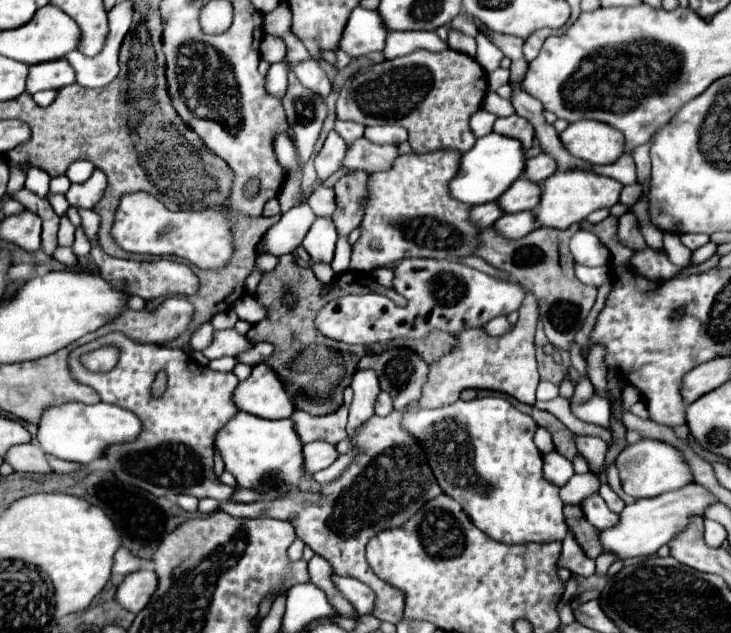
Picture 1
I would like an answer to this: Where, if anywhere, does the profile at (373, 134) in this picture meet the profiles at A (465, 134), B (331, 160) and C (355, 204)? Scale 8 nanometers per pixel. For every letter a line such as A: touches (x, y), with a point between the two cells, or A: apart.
A: touches (407, 131)
B: apart
C: apart

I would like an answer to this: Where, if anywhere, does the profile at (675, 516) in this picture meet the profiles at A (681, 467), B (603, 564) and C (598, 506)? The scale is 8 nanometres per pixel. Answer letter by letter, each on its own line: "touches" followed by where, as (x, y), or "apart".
A: touches (665, 492)
B: touches (613, 552)
C: touches (612, 526)

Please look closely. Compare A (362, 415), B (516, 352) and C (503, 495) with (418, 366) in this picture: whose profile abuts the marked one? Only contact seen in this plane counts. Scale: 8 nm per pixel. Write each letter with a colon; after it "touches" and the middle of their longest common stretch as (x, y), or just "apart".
A: touches (374, 374)
B: touches (423, 384)
C: touches (407, 406)

